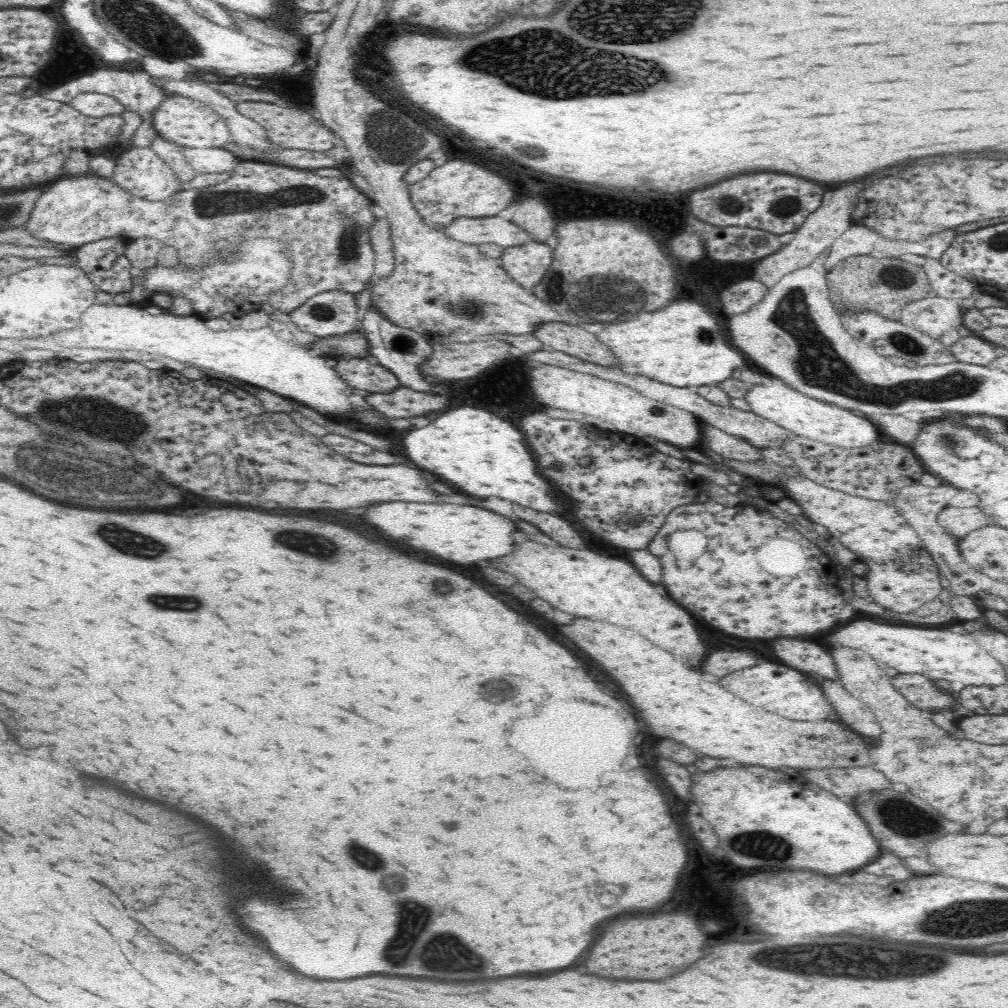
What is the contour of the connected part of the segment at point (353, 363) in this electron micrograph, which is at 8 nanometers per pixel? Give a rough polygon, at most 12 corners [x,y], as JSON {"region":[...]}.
{"region":[[338,357],[338,376],[360,393],[389,393],[398,377],[371,358]]}

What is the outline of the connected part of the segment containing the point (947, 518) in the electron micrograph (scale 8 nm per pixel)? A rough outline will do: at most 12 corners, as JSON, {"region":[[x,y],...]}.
{"region":[[958,500],[937,522],[959,538],[990,524],[974,502]]}

